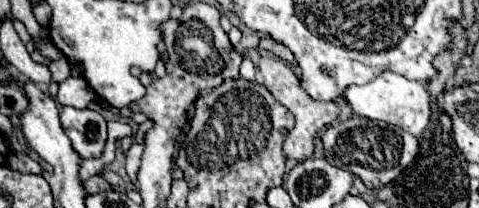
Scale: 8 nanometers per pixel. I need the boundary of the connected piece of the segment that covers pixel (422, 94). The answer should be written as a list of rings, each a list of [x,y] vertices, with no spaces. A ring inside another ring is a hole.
[[[382,72],[378,78],[362,86],[348,86],[344,98],[354,108],[356,114],[366,116],[370,120],[382,120],[382,122],[394,124],[414,136],[422,136],[422,132],[430,126],[432,98],[430,98],[426,84],[412,82],[394,72]]]

